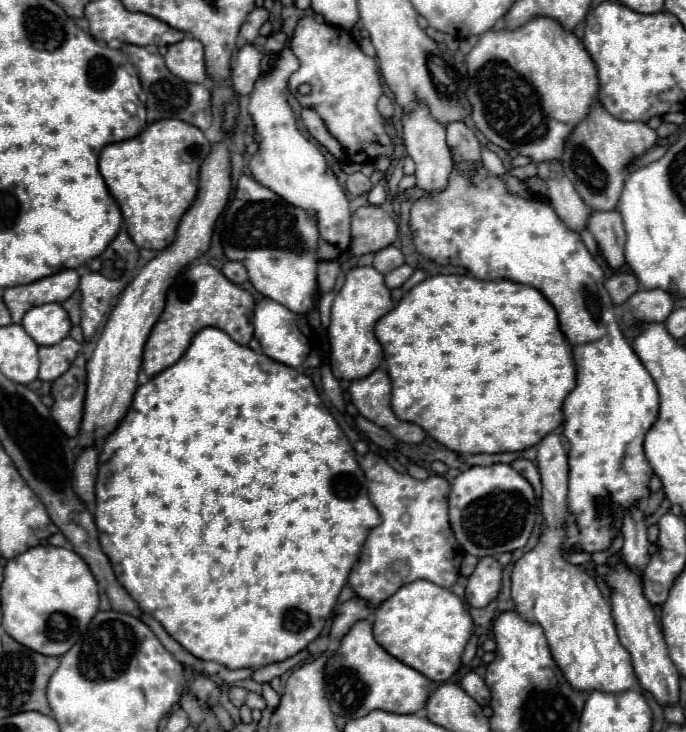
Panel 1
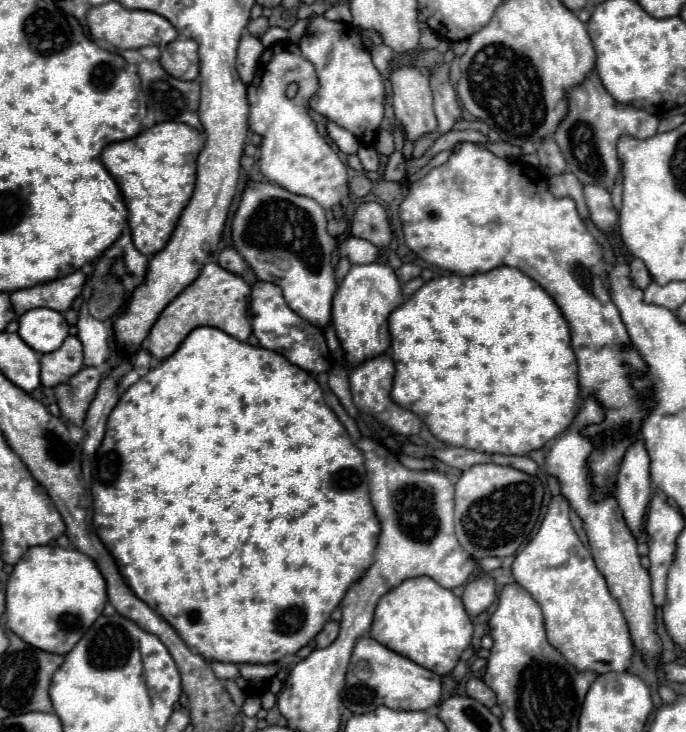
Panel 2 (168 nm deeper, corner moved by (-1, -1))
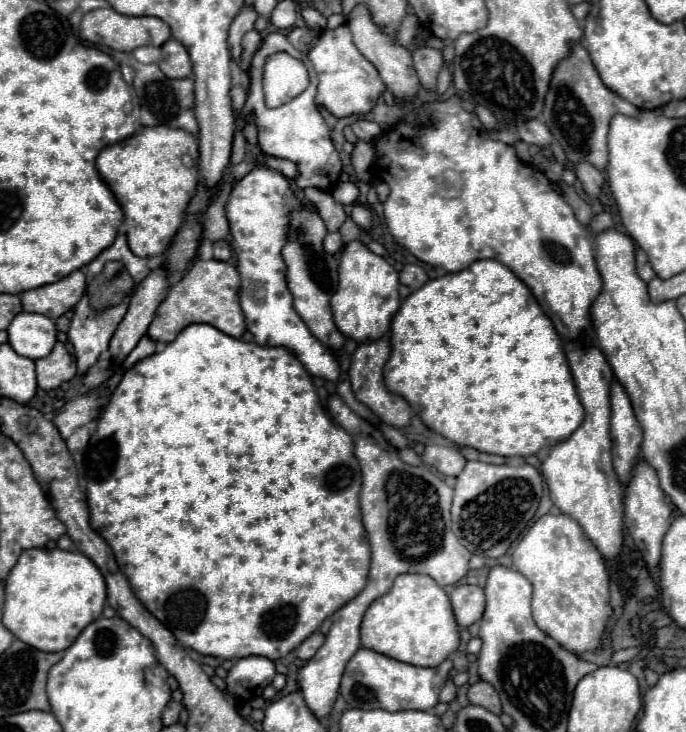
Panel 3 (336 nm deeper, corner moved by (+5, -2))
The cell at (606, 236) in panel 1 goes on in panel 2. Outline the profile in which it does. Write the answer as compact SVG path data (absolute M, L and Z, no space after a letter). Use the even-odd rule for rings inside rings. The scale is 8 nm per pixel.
M586 184L584 196L586 196L586 204L590 210L592 222L602 230L610 230L618 222L618 214L612 206L610 192L598 184Z

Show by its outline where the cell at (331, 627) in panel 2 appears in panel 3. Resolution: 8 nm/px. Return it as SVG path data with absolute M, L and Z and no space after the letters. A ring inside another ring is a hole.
M318 631L318 633L314 633L314 635L310 635L304 643L300 643L300 647L298 647L298 657L302 659L302 661L308 661L320 647L322 647L322 643L324 643L324 635Z

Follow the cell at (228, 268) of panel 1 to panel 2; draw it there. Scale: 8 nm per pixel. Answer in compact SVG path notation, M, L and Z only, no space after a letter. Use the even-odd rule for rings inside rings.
M224 248L218 256L218 264L234 274L242 274L246 270L246 262L244 258L234 250L234 248Z

